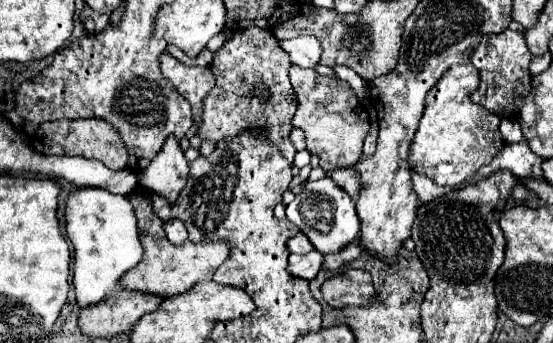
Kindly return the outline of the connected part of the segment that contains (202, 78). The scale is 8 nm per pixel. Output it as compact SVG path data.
M170 54L160 56L160 70L162 74L172 82L172 86L190 102L193 112L193 125L186 133L186 137L191 139L197 134L201 124L201 115L203 112L204 98L208 92L214 88L216 78L212 76L210 68L200 68L200 66L184 66Z

